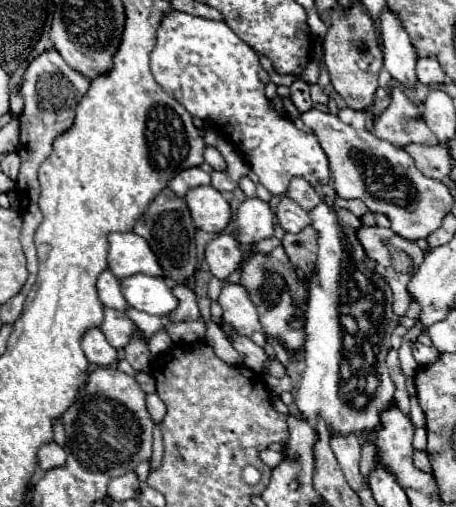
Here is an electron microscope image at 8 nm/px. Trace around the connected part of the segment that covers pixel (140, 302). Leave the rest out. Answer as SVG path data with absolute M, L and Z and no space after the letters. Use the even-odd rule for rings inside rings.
M131 275L121 279L121 289L131 307L149 315L167 317L179 305L177 297L171 293L171 287L163 277Z

